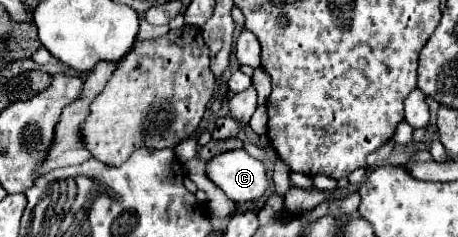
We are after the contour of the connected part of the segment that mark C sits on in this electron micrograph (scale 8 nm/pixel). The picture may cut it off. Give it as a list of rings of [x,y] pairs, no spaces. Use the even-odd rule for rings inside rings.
[[[230,150],[212,158],[208,176],[234,202],[258,200],[270,184],[266,166],[244,150]]]

